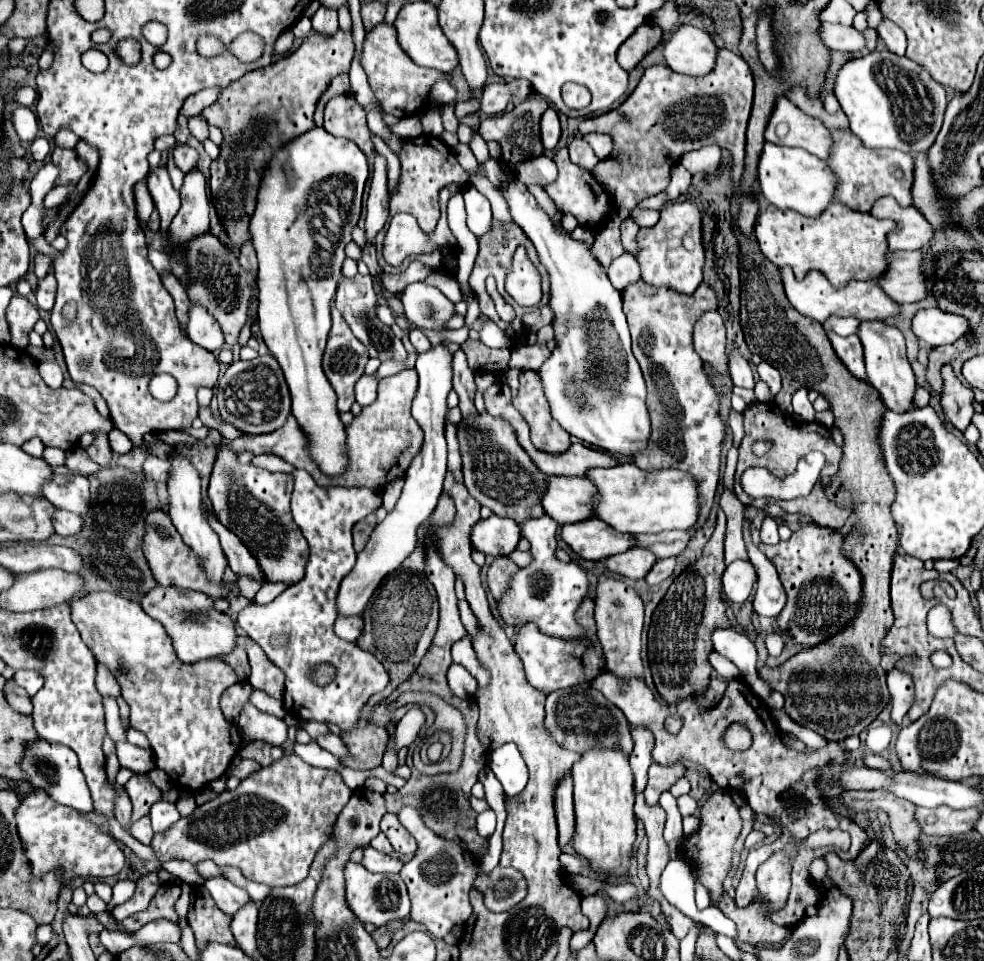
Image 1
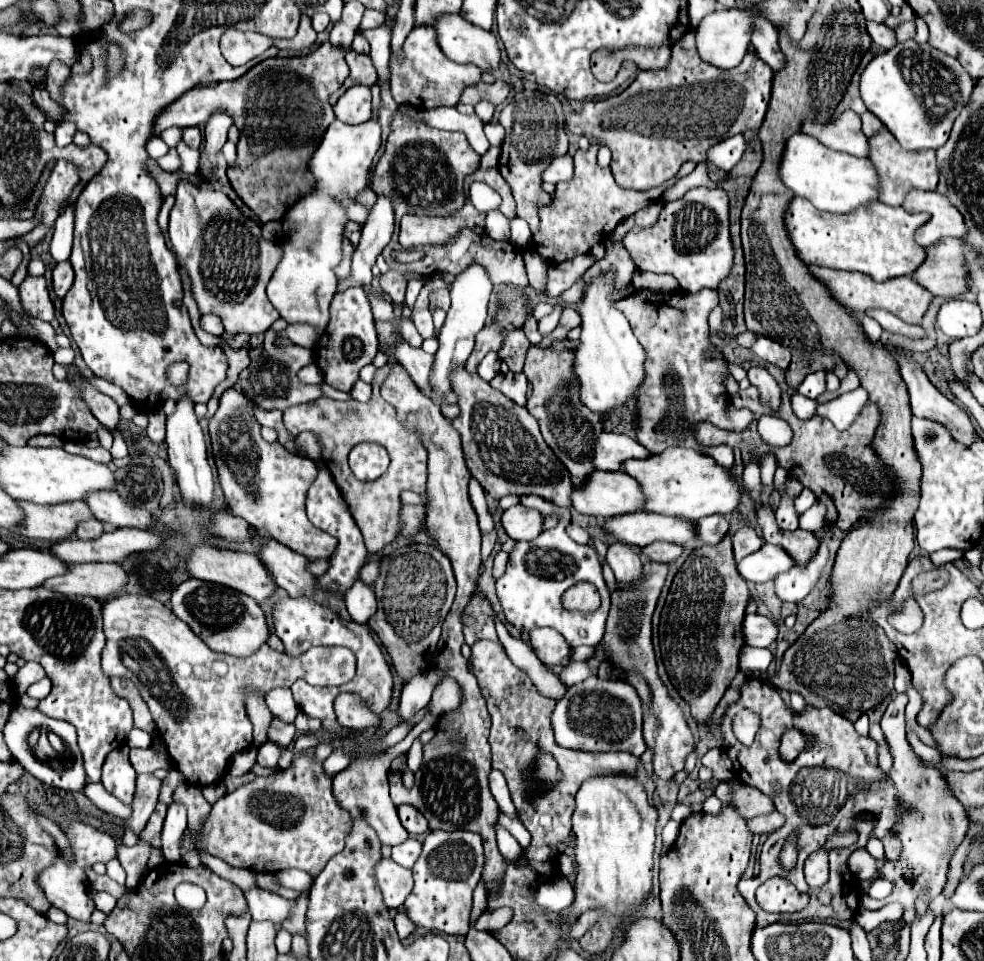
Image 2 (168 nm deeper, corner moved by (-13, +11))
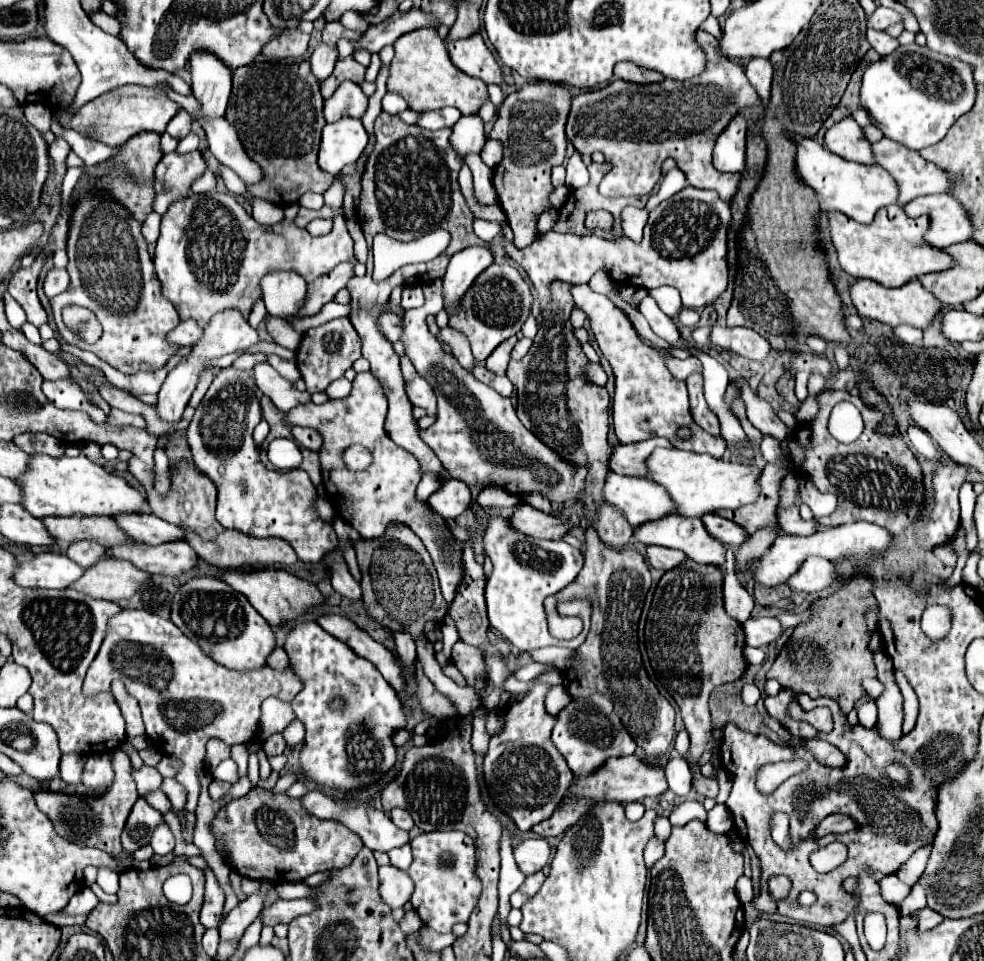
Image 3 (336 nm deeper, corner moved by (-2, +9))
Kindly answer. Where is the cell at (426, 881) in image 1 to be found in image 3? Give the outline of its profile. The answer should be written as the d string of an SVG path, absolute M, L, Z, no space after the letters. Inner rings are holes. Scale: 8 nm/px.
M422 833L410 841L410 847L414 861L408 873L416 883L410 903L420 919L440 933L450 933L454 923L468 923L482 893L482 883L476 875L474 841L470 837L438 837L434 833ZM428 865L436 869L428 869Z

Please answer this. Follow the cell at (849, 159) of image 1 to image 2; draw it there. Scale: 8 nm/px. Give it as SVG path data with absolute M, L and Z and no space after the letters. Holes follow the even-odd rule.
M879 129L873 137L869 137L869 161L877 169L879 177L879 201L885 205L901 205L903 197L911 187L919 187L925 191L935 191L937 187L937 167L935 167L935 151L907 151L897 139L889 133L889 129Z

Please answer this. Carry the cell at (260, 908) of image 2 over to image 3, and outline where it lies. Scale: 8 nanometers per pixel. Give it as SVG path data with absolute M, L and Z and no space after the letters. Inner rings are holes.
M294 899L294 901L276 901L272 907L264 909L264 925L276 925L276 923L290 923L292 919L300 915L314 913L318 909L316 901L310 899Z

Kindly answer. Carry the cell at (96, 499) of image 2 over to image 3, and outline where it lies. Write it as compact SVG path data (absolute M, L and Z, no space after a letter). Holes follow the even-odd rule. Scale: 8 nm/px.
M152 513L142 515L130 515L130 517L116 517L118 525L130 533L136 541L142 541L146 545L162 545L170 541L184 541L186 533L182 527L172 525L168 521L162 521L154 517Z

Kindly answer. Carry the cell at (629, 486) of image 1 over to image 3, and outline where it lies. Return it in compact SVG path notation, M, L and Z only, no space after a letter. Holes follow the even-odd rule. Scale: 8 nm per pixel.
M654 449L648 459L648 477L666 487L670 497L678 507L678 515L684 517L702 517L714 513L716 509L736 509L740 505L754 503L760 495L760 469L750 463L722 461L712 455L698 455L680 449Z

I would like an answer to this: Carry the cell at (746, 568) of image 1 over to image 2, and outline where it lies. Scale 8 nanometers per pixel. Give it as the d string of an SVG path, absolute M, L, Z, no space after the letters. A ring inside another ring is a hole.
M765 543L759 551L741 559L737 563L737 571L749 583L765 583L773 581L777 573L787 571L793 565L793 559L781 547Z

